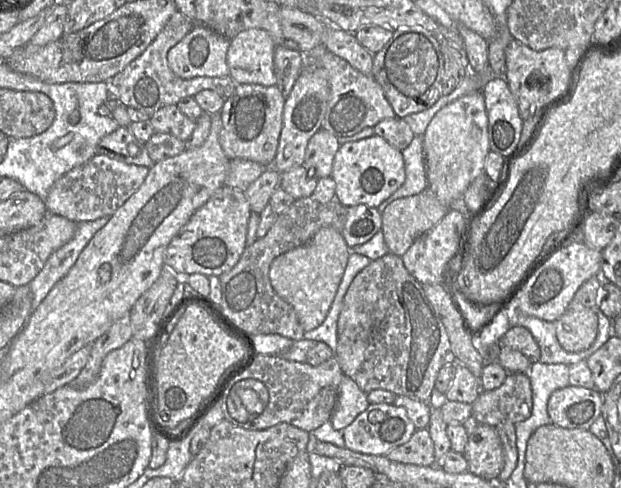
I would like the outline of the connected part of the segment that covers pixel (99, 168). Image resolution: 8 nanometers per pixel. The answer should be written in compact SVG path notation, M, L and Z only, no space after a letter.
M95 154L52 185L45 200L47 210L49 214L57 214L75 222L111 216L137 191L148 172L147 166L128 164L104 154Z

